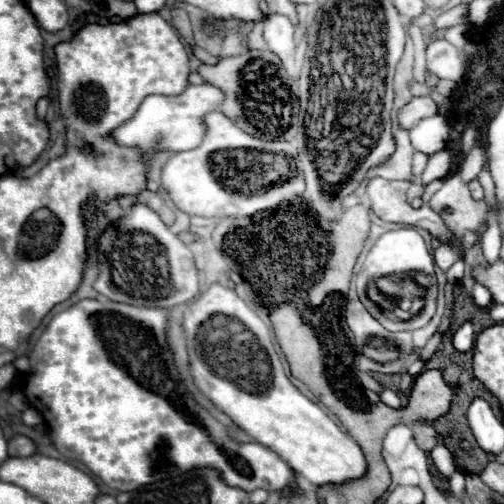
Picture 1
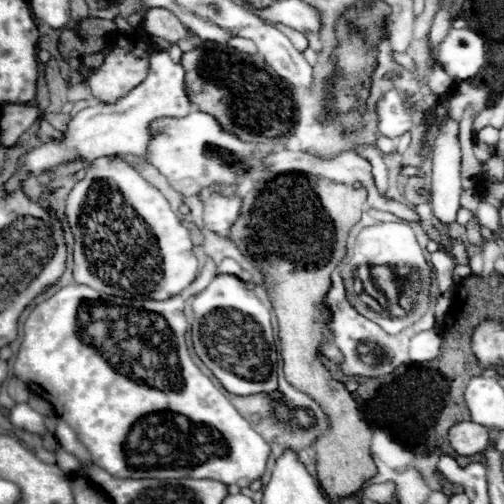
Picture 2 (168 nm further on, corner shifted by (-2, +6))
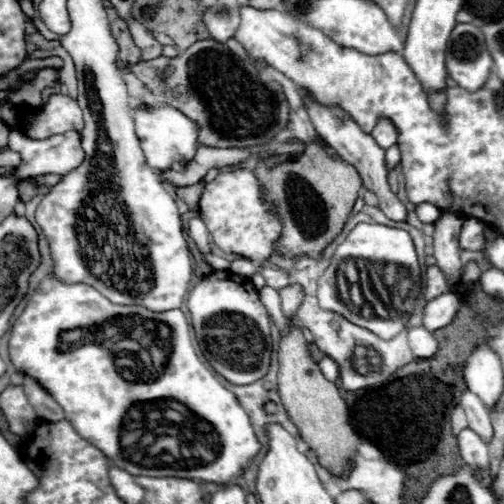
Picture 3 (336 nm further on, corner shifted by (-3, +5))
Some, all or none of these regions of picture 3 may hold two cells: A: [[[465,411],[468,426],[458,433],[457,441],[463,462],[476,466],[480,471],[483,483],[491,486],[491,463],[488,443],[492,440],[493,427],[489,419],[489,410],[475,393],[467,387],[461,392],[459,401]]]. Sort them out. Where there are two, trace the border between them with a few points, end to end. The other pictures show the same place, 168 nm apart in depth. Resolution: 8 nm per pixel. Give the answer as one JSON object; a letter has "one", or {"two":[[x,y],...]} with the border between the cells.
{"A":{"two":[[468,426],[478,434],[487,443]]}}

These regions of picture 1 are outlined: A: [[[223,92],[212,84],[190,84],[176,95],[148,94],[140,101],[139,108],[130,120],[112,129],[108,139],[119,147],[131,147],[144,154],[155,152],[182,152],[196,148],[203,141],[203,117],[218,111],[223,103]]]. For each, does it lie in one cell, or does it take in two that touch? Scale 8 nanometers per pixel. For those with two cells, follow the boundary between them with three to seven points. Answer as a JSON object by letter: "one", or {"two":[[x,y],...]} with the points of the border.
{"A":"one"}

